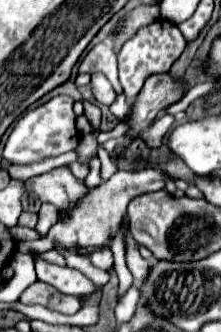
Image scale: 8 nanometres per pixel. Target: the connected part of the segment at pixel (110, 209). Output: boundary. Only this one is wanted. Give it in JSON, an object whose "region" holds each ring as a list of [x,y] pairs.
{"region":[[[154,167],[154,169],[144,169],[144,171],[126,171],[126,169],[118,169],[108,181],[100,183],[100,187],[90,189],[90,195],[66,217],[60,217],[58,223],[50,229],[50,233],[42,239],[33,241],[20,241],[16,244],[16,252],[30,254],[32,250],[43,253],[54,249],[54,245],[62,245],[62,247],[70,247],[74,249],[80,247],[103,247],[104,243],[118,233],[120,227],[120,219],[126,213],[126,205],[130,203],[132,197],[136,197],[138,193],[146,193],[146,191],[156,191],[156,189],[164,189],[166,181],[176,181],[174,177],[170,177],[164,169]]]}

